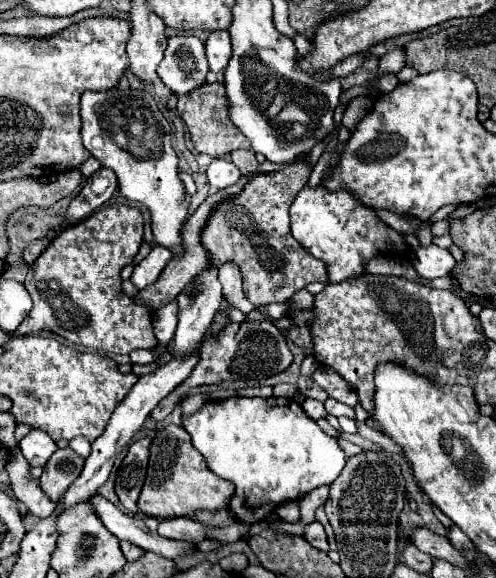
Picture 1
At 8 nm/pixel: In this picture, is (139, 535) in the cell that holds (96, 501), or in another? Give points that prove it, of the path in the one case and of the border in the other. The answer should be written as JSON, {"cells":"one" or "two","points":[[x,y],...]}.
{"cells":"one","points":[[113,525]]}

